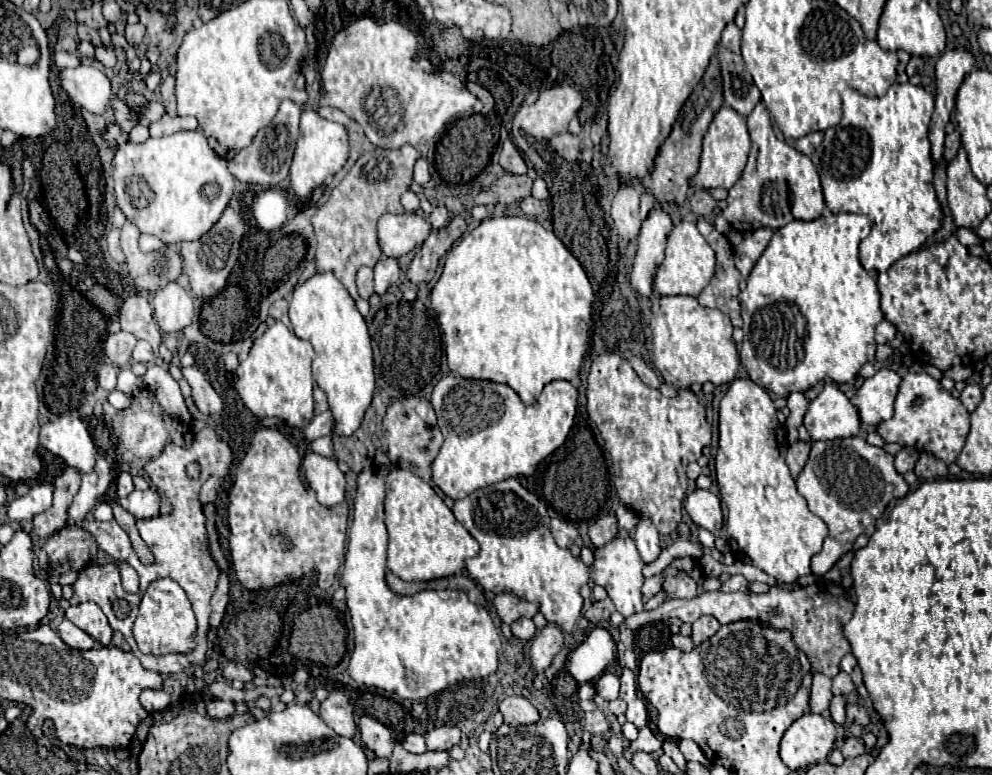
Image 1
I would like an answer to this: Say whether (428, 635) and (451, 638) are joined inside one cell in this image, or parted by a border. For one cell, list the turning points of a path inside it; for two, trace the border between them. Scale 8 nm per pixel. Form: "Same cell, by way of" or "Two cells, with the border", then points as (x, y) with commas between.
Same cell, by way of (439, 640)

